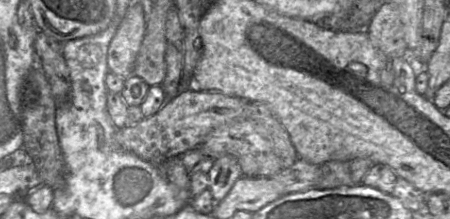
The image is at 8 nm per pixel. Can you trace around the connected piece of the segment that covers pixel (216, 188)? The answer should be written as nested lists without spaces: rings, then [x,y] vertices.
[[[224,155],[214,159],[208,172],[208,188],[212,193],[214,202],[224,199],[236,180],[242,175],[240,165],[234,157]]]

